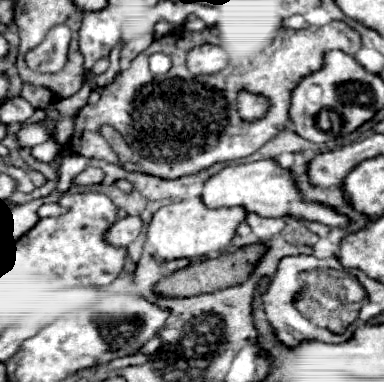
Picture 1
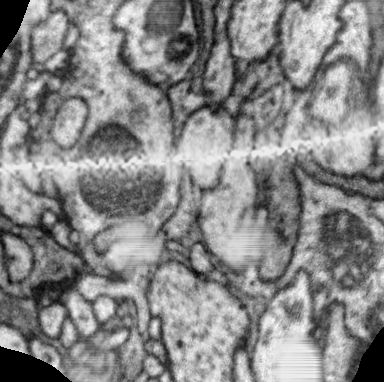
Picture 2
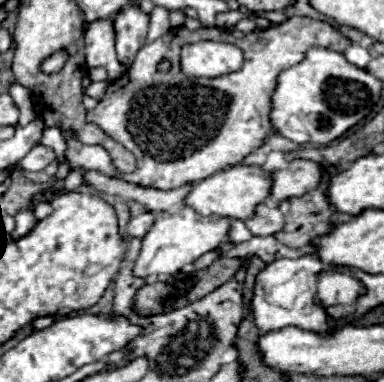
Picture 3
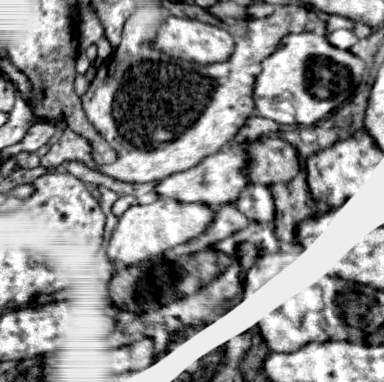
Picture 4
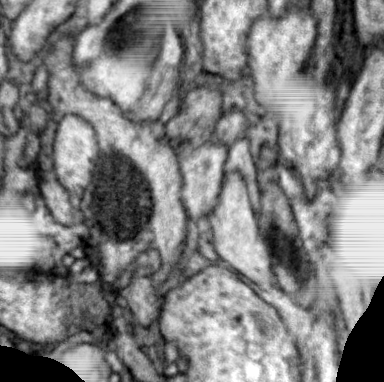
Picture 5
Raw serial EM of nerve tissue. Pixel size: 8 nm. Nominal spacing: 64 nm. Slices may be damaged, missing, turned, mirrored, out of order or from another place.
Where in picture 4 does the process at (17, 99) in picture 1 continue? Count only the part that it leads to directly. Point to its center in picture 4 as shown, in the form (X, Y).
(0, 95)

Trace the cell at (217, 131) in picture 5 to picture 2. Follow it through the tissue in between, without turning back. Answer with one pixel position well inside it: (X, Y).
(246, 130)

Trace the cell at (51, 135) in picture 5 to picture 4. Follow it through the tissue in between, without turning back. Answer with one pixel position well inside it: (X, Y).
(162, 122)

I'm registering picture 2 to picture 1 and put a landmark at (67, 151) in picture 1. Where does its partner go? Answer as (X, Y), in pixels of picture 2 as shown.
(109, 279)

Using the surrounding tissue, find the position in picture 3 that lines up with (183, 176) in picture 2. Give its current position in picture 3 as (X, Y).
(196, 178)

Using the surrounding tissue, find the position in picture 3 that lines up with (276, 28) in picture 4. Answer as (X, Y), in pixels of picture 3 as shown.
(288, 41)

